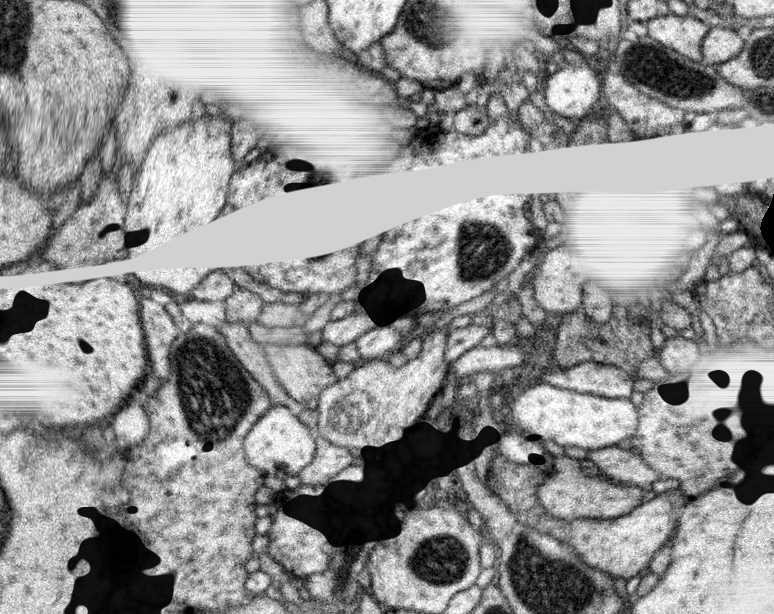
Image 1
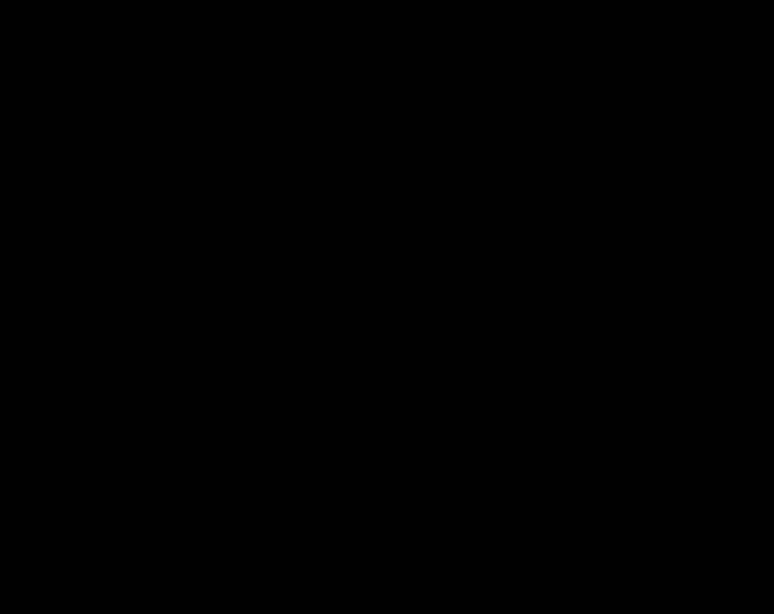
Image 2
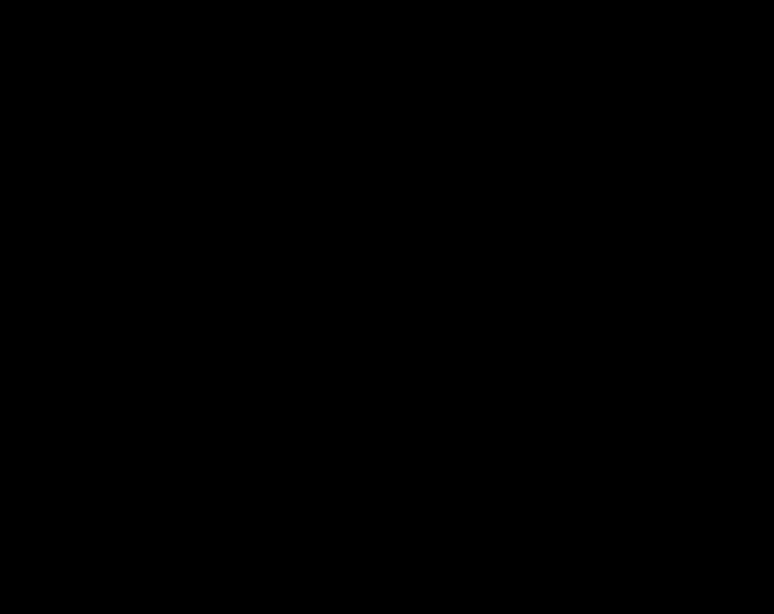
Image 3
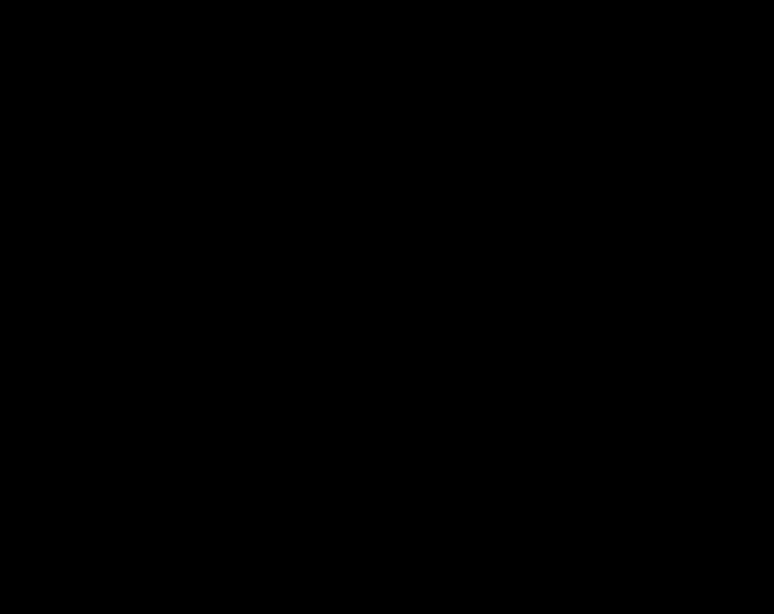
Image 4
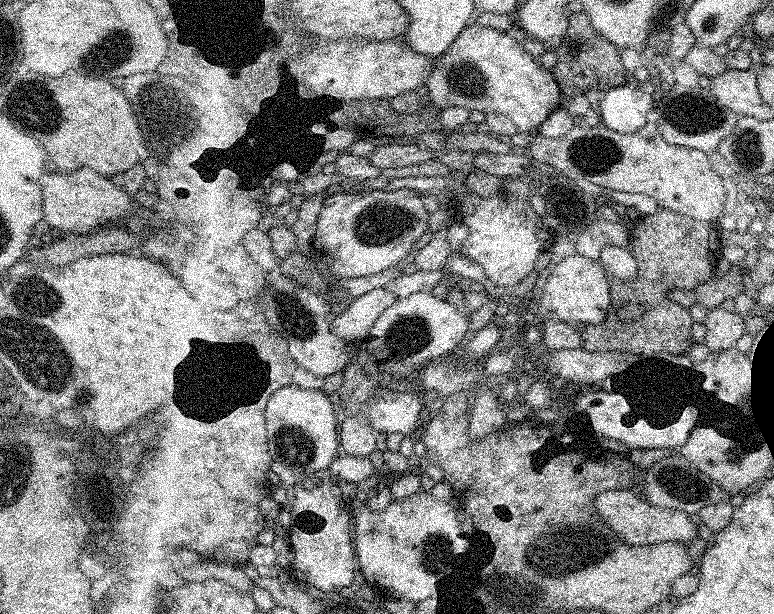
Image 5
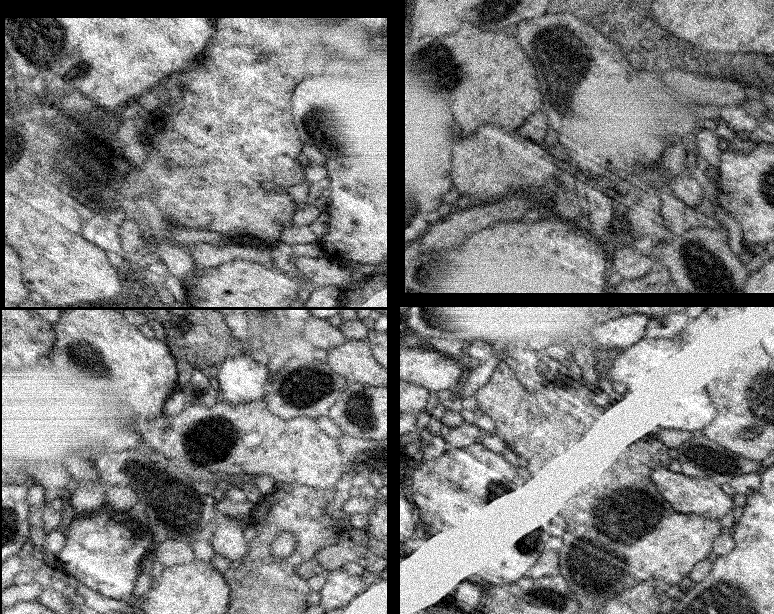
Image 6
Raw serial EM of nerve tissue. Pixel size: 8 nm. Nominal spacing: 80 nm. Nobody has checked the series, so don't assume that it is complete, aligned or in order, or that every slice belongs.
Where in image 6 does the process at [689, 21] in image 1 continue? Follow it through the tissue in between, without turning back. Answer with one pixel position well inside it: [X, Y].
[351, 361]

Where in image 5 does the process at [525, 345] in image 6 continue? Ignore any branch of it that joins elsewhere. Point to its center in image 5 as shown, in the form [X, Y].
[486, 419]

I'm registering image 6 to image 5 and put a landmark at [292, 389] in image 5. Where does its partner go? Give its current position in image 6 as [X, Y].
[320, 75]

